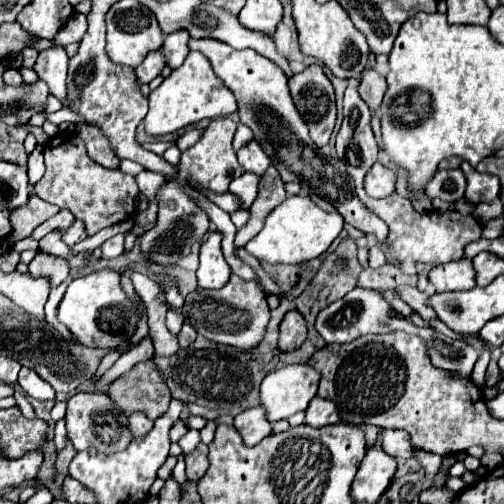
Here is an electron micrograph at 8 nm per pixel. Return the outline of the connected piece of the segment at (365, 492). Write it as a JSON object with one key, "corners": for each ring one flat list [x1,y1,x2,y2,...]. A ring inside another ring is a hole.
{"corners":[[373,445,369,447,365,459,359,465,359,471,351,485,351,497,355,503,377,503,377,499,385,493,389,487,393,475,395,475,397,463,393,457,385,455,381,447]]}

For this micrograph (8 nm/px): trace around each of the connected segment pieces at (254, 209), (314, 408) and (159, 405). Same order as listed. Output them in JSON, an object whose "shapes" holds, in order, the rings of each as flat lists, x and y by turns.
{"shapes":[[[271,165,265,175,261,177,259,181,259,193,257,193,257,199,253,201,251,205,251,219,249,223,237,231,237,237,235,237,235,245,237,247,243,247,249,239,253,239,261,227,263,227,263,219,265,215,269,215,271,209,275,209,283,199,287,197,285,193,285,183,281,181,277,169]],[[315,397,309,407,305,409,307,417,305,417,305,423,311,425,311,427,325,427,325,425,333,425,333,423,339,423,339,413,337,413,337,407,333,401,329,399,321,399,321,397]],[[153,359,137,363,131,371,115,379,107,395,125,415,143,411,149,419,157,419,171,399,163,373]]]}

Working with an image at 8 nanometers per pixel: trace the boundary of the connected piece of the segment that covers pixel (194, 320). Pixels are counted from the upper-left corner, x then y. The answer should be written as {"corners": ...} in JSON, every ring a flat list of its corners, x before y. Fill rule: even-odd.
{"corners":[[231,275,227,285,221,289,197,289,189,293,181,311,185,321,205,339,221,345,231,345,243,351,249,351,259,345,265,333,265,325,269,323,269,305,259,283,245,281,237,275]]}

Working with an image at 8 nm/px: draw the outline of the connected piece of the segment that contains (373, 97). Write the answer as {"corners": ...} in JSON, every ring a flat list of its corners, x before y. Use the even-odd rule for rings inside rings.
{"corners":[[363,69,361,79,359,79,359,93,361,97,367,101,367,105,371,109,377,109,383,95,385,95,385,77,381,77,377,71,373,69]]}

